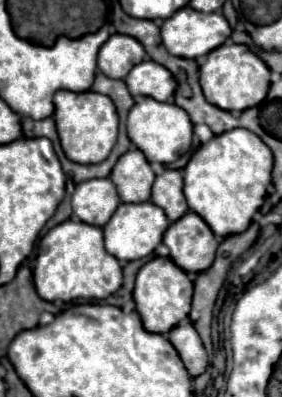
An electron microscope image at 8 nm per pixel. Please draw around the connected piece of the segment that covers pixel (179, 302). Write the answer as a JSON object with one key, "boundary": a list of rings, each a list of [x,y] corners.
{"boundary":[[[155,256],[137,274],[133,298],[147,332],[165,334],[171,328],[175,328],[175,324],[187,322],[191,310],[191,296],[193,296],[193,282],[189,280],[187,272],[183,272],[171,258]]]}

